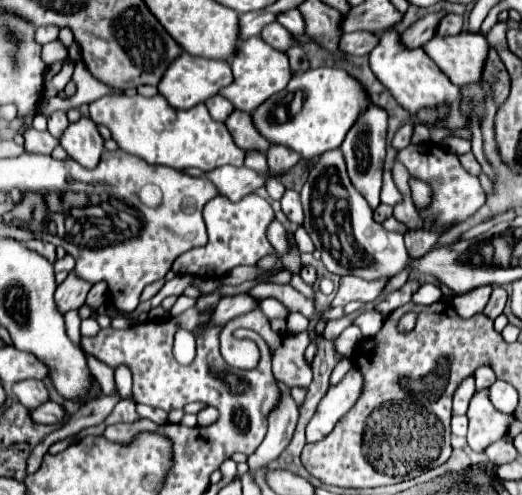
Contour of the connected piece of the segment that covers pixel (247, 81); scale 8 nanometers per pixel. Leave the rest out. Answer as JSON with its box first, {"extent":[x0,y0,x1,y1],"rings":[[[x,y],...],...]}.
{"extent":[222,36,292,112],"rings":[[[252,36],[242,44],[238,44],[238,50],[232,60],[232,72],[234,72],[234,82],[226,86],[226,90],[222,90],[222,96],[228,98],[236,110],[242,110],[242,112],[250,112],[258,108],[272,94],[284,90],[288,80],[292,78],[288,56],[284,52],[274,50],[272,46],[266,46],[266,42],[262,42],[260,36]]]}

